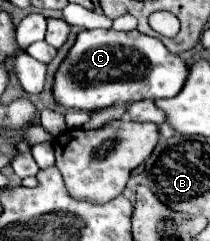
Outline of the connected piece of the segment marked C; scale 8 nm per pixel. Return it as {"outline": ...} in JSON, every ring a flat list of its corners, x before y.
{"outline":[[83,30,55,72,53,98,67,110,87,112,109,108,115,102,129,104,145,98,171,98,183,88,187,70,189,66,153,36,137,30]]}

